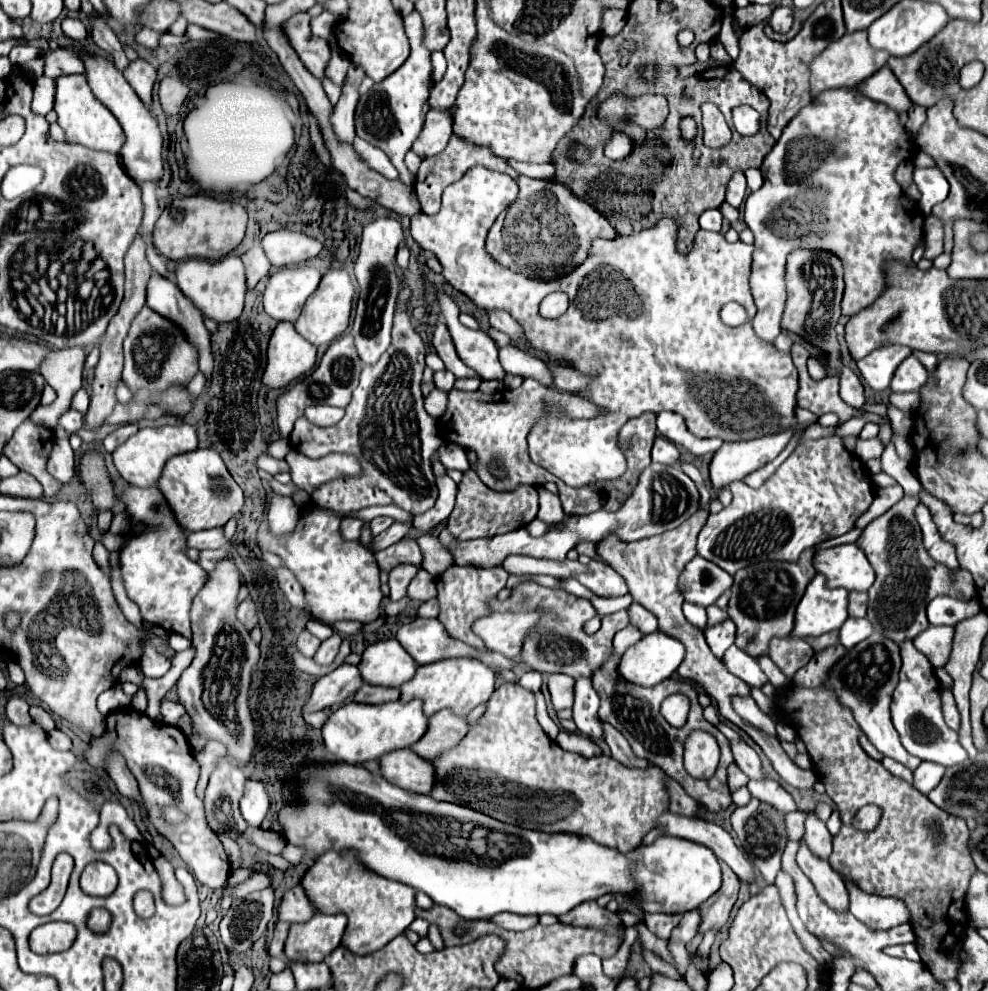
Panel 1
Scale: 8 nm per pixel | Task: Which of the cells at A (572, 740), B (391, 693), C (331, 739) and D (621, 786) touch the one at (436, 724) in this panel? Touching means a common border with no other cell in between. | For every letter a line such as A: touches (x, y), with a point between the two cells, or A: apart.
A: apart
B: apart
C: touches (423, 734)
D: touches (453, 746)

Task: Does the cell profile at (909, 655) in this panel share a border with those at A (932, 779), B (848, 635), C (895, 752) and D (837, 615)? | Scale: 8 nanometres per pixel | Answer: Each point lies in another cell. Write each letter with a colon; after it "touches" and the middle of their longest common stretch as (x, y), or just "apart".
A: touches (934, 762)
B: apart
C: touches (890, 711)
D: apart

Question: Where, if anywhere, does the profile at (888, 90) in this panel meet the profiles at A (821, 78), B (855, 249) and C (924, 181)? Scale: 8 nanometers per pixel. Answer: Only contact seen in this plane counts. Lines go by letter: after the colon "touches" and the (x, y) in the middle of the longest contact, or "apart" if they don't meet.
A: touches (870, 75)
B: touches (877, 101)
C: apart

